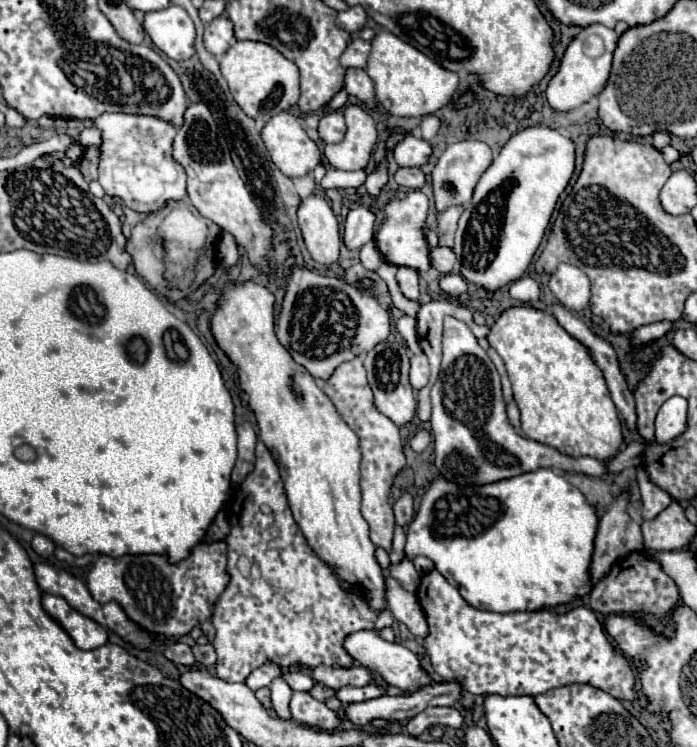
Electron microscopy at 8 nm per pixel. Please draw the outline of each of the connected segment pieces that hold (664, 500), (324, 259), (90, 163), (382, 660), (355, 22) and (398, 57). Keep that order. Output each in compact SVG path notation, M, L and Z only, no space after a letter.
M638 467L638 485L642 493L642 519L652 521L654 517L658 517L658 513L662 513L662 509L672 503L672 497L648 481L644 467Z
M320 195L302 199L298 209L298 225L312 259L326 267L334 265L340 257L342 237L328 201Z
M86 147L84 149L84 155L80 159L80 169L82 169L82 175L88 179L88 181L96 181L98 173L98 149L96 147Z
M356 631L352 635L348 635L348 639L344 641L344 649L356 659L360 661L364 667L376 671L378 675L382 675L382 679L392 685L398 687L404 693L414 693L414 689L422 689L426 685L434 685L436 681L428 675L428 671L420 665L420 659L406 647L398 645L398 643L388 643L384 641L376 631Z
M356 5L356 7L350 7L348 11L338 13L336 25L338 25L340 29L346 29L348 33L358 33L358 31L362 31L362 29L364 29L366 19L368 19L368 15L366 15L364 7Z
M382 31L372 39L372 53L368 57L366 73L374 81L378 103L396 117L426 117L428 109L442 109L460 85L458 73L440 67L410 43L388 31Z

